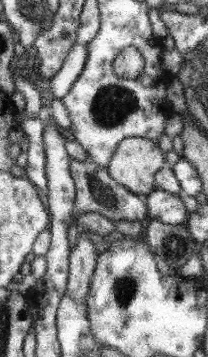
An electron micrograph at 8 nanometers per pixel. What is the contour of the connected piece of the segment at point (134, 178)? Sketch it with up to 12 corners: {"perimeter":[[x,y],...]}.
{"perimeter":[[130,137],[108,169],[144,198],[156,190],[164,154],[153,140]]}

